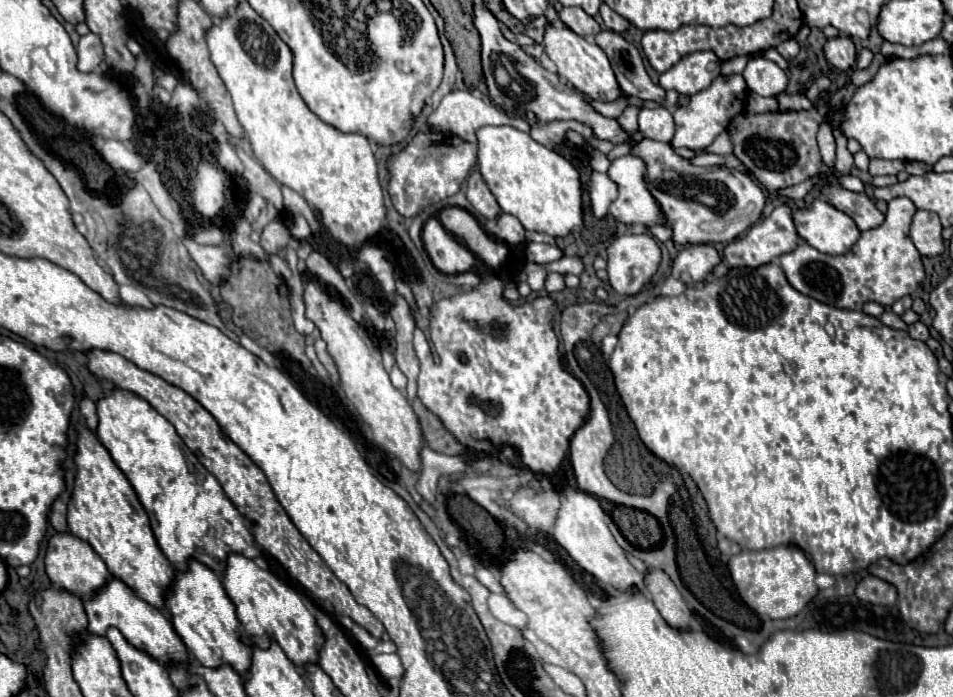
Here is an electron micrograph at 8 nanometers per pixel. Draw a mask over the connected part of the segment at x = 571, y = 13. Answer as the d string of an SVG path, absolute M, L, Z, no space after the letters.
M562 7L558 15L566 27L570 27L574 33L578 33L582 37L596 35L600 31L600 25L594 21L594 17L590 17L580 7Z

